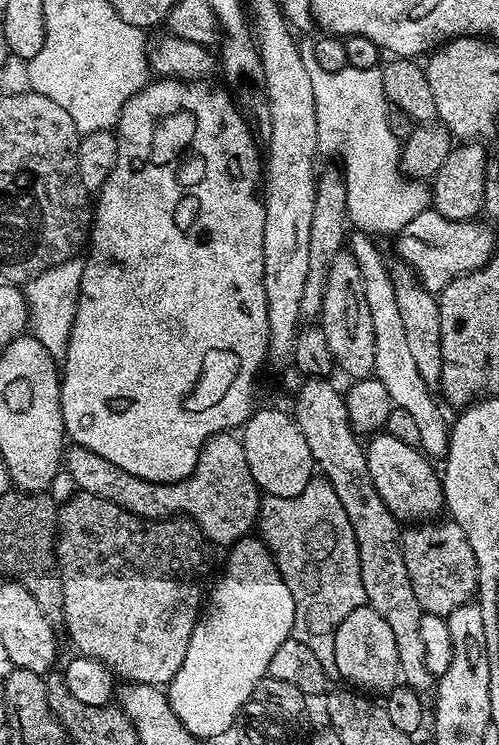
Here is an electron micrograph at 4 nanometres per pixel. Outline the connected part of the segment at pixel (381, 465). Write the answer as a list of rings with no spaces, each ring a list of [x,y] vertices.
[[[376,434],[369,440],[372,441],[366,444],[366,466],[370,470],[374,490],[382,494],[382,502],[386,502],[396,519],[401,522],[428,522],[439,517],[436,515],[446,508],[444,485],[441,473],[432,469],[433,461],[420,448],[406,446],[406,442],[398,442],[398,438],[387,434]]]

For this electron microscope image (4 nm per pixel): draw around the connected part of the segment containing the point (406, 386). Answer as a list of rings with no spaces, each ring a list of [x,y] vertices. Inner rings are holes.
[[[356,230],[351,233],[350,242],[351,238],[350,254],[360,268],[362,290],[366,290],[366,306],[370,306],[370,318],[374,322],[375,379],[380,380],[382,386],[386,386],[388,399],[395,407],[404,408],[414,417],[420,435],[420,448],[429,457],[447,457],[450,424],[449,421],[444,421],[444,416],[436,405],[437,397],[433,389],[422,378],[422,374],[418,374],[418,366],[410,355],[410,345],[406,343],[406,329],[402,327],[402,313],[398,310],[398,298],[389,265],[384,265],[384,256],[372,245],[374,240],[371,235]]]

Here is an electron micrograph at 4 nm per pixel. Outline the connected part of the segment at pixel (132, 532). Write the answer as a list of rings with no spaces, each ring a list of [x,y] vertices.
[[[77,491],[76,496],[69,498],[65,504],[58,508],[58,527],[56,530],[56,565],[60,568],[62,578],[62,621],[68,636],[72,639],[75,651],[81,656],[89,656],[102,662],[113,672],[115,677],[124,679],[124,682],[134,684],[154,684],[167,686],[174,674],[182,666],[186,658],[186,646],[190,646],[190,634],[194,634],[194,626],[199,620],[202,605],[206,600],[206,584],[204,579],[208,576],[208,552],[204,533],[196,527],[193,521],[187,518],[165,518],[162,520],[145,520],[143,516],[135,516],[118,506],[114,502],[106,502],[106,498],[98,498],[89,492]]]

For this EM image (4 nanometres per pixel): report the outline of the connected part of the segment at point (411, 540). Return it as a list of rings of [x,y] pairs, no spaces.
[[[452,520],[447,521],[448,524],[436,523],[440,522],[414,524],[407,527],[401,533],[401,544],[410,584],[414,589],[414,594],[417,595],[421,611],[425,615],[446,618],[458,606],[469,603],[477,595],[479,576],[477,574],[477,559],[474,556],[473,547],[470,546],[470,542],[466,538],[466,532]]]

